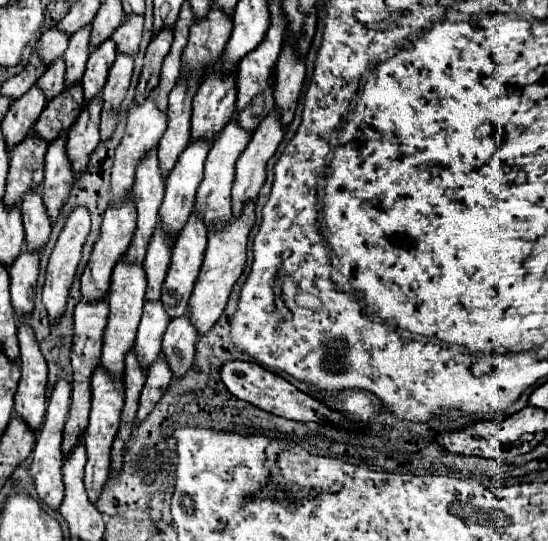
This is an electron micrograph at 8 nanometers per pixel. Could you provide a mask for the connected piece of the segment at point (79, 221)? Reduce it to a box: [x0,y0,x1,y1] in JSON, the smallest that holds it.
[42,207,90,323]

